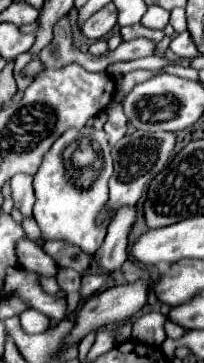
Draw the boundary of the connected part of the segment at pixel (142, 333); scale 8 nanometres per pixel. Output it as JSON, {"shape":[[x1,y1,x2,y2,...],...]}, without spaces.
{"shape":[[144,313,144,315,140,315,140,317,134,321,132,339,134,339,134,341,140,341,140,343,144,343,144,345,160,347,160,345,164,343,164,339,166,339,164,323,166,323,166,317,164,317,162,313]]}

